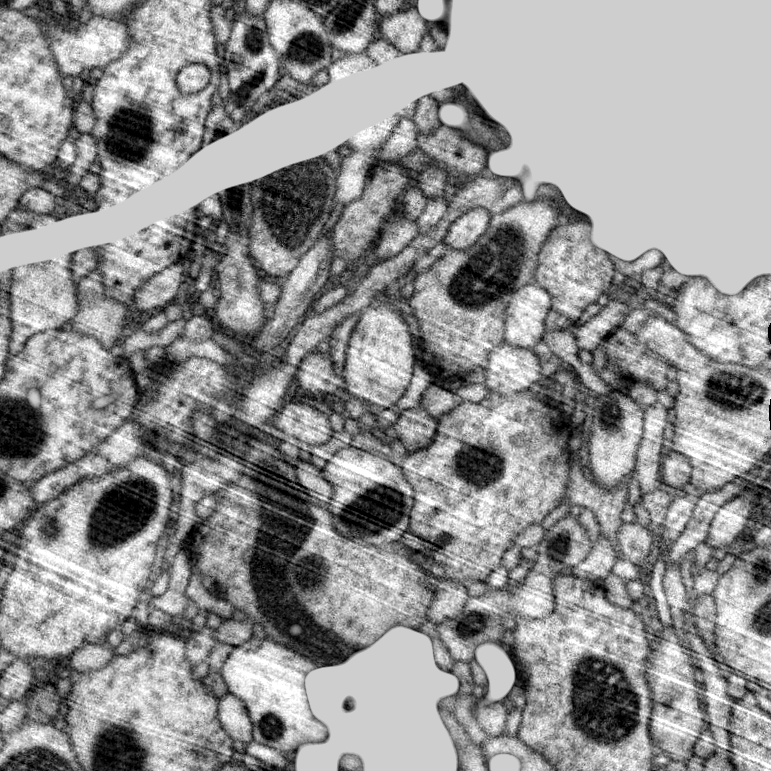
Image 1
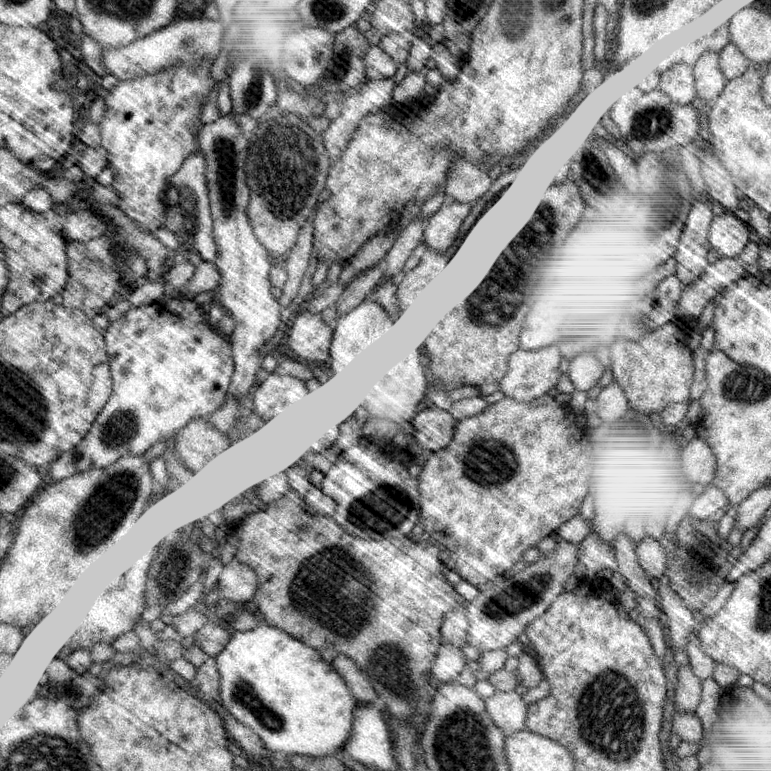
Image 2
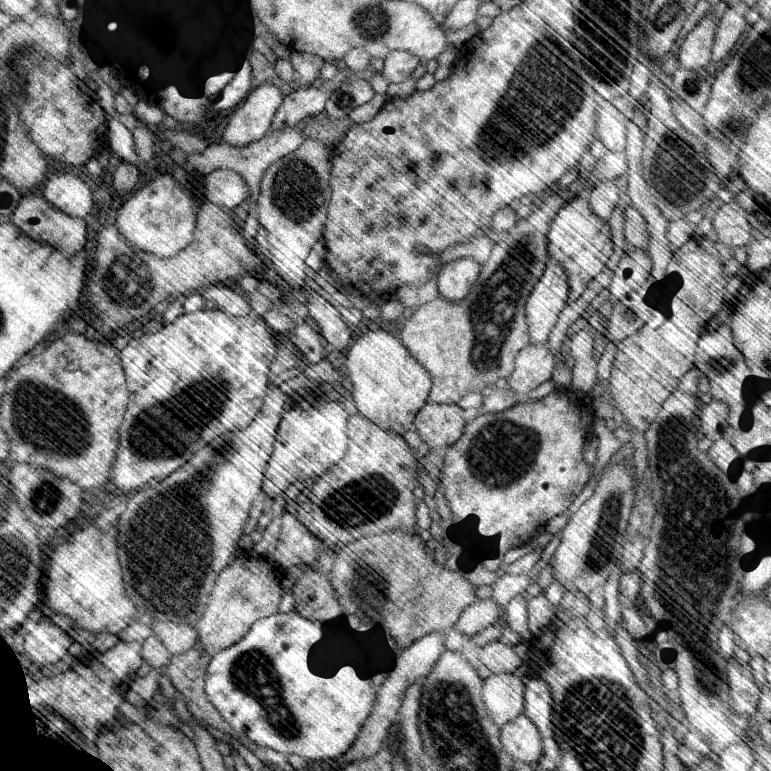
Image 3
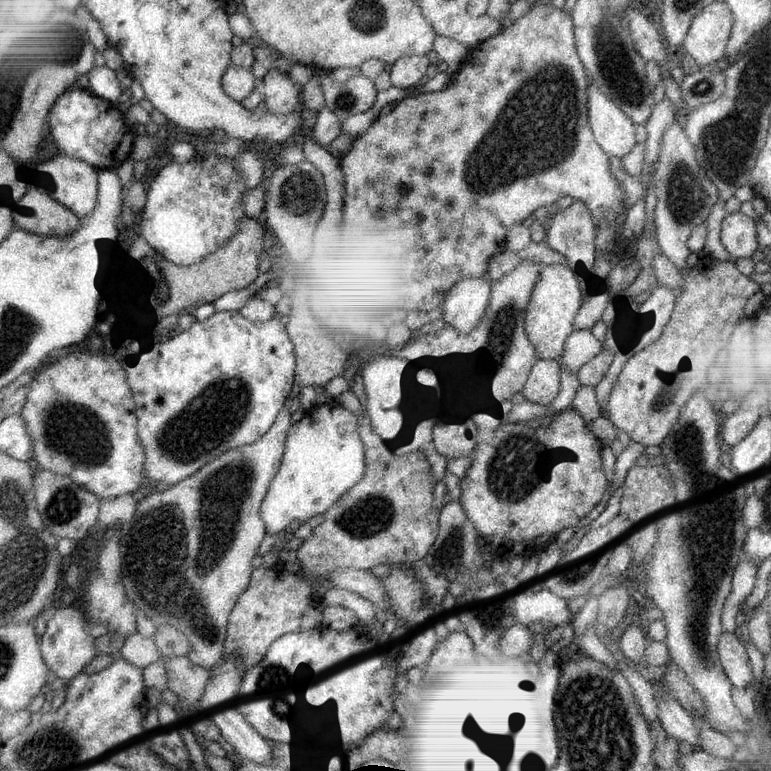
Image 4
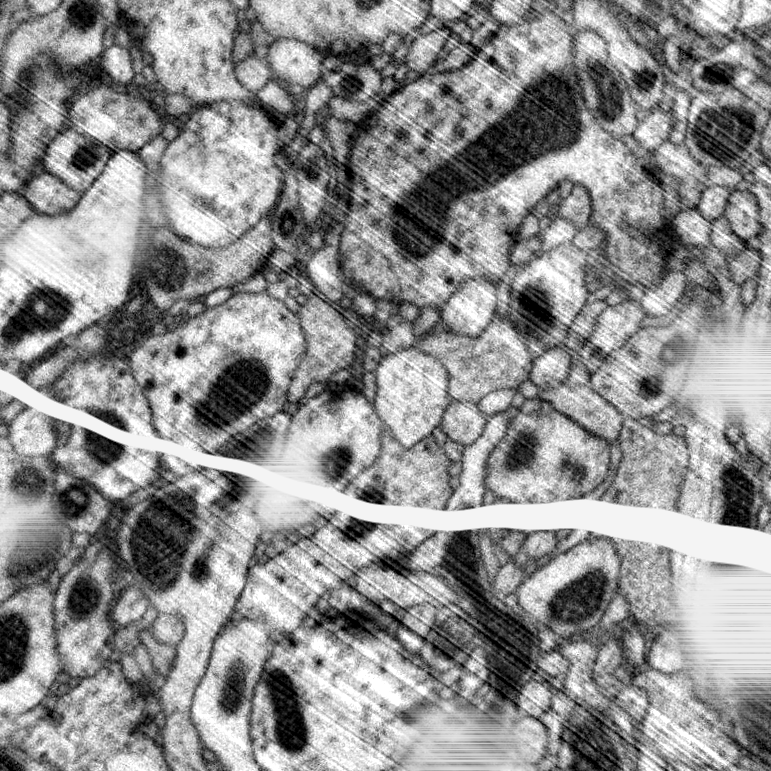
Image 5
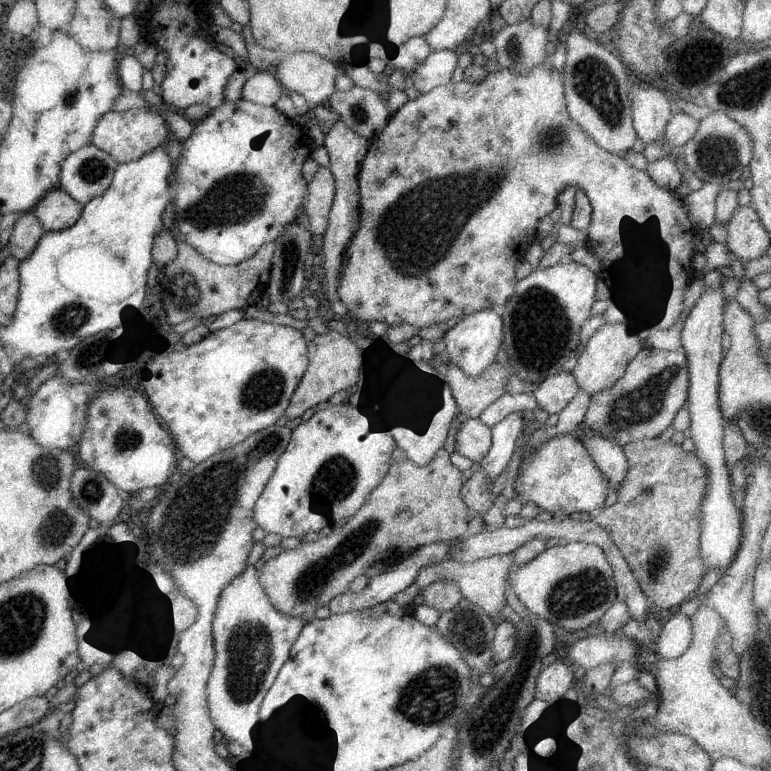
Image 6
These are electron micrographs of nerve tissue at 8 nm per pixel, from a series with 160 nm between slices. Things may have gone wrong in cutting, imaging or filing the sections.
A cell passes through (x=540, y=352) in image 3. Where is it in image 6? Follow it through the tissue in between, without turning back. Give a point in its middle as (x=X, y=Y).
(x=554, y=394)

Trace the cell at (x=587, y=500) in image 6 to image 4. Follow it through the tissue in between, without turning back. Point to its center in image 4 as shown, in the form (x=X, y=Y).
(x=528, y=482)

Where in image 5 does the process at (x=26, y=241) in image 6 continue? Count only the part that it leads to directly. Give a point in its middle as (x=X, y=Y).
(x=13, y=209)

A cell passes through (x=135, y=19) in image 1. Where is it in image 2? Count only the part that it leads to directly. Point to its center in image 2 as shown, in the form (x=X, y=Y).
(x=151, y=124)

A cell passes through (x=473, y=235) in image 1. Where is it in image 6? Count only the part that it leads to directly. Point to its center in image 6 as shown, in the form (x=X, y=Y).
(x=472, y=344)

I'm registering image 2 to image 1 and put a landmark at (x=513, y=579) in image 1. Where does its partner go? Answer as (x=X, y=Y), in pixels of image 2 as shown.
(x=520, y=575)

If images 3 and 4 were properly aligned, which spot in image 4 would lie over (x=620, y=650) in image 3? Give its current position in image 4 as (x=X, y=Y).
(x=615, y=638)

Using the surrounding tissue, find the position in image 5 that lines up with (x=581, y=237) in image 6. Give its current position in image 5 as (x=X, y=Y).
(x=584, y=222)

